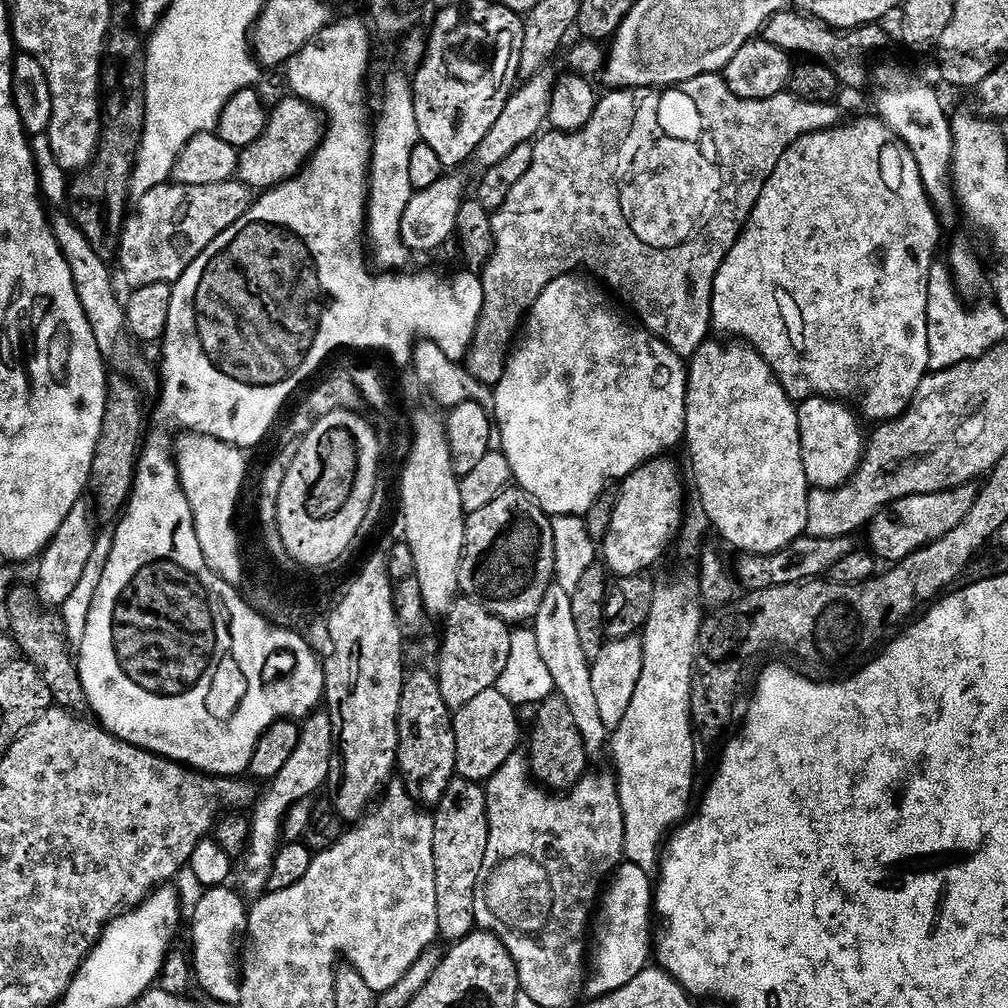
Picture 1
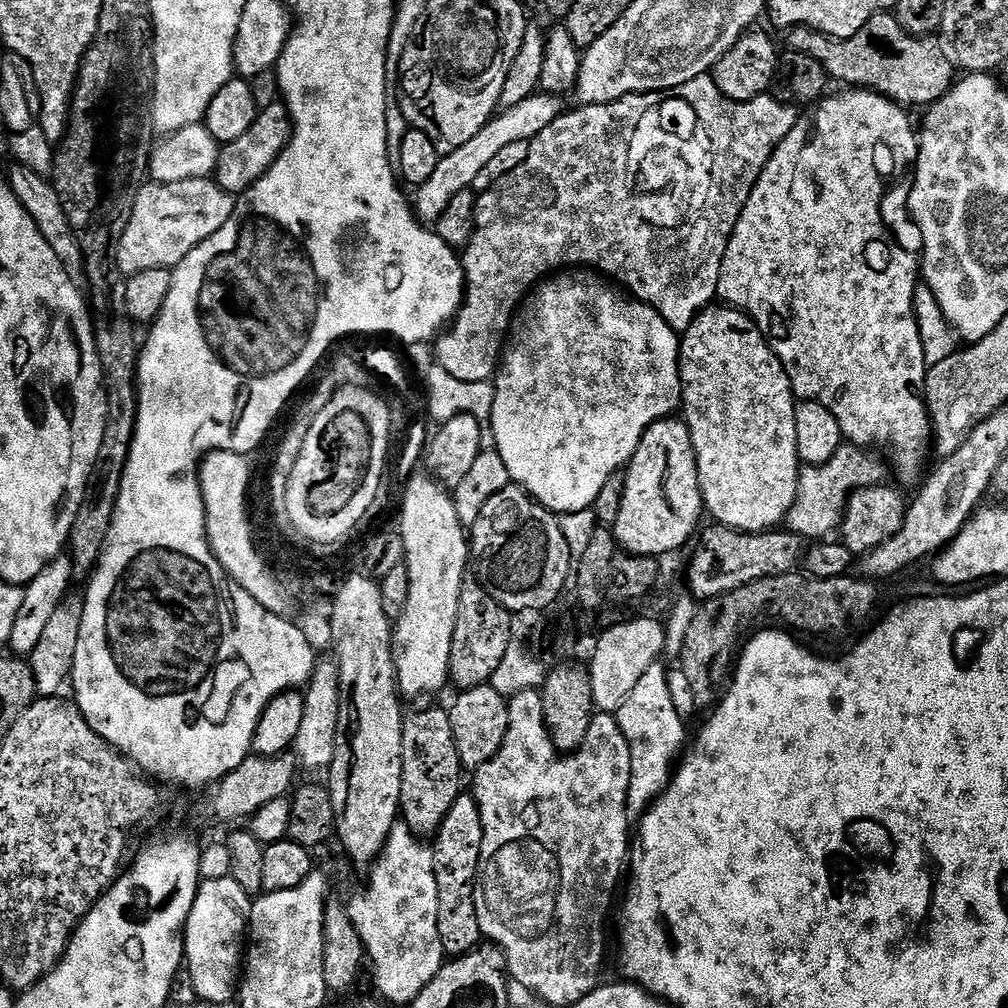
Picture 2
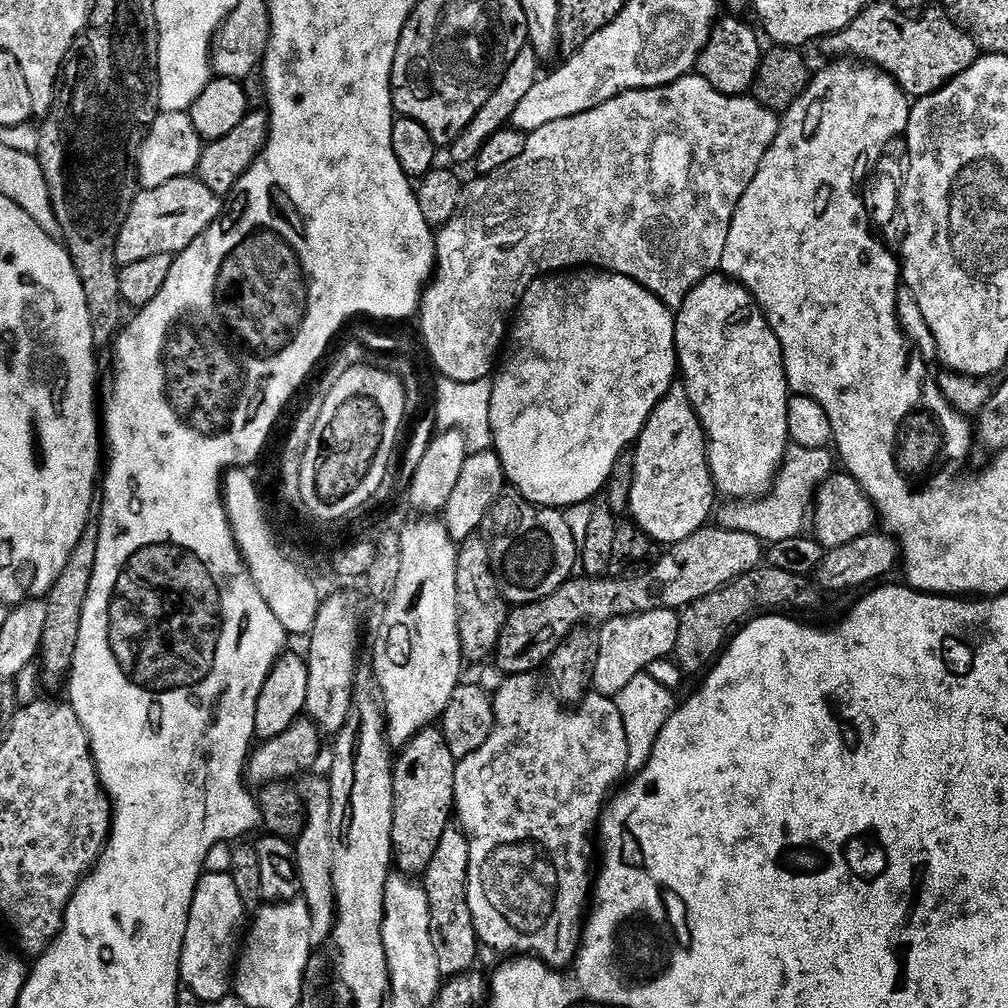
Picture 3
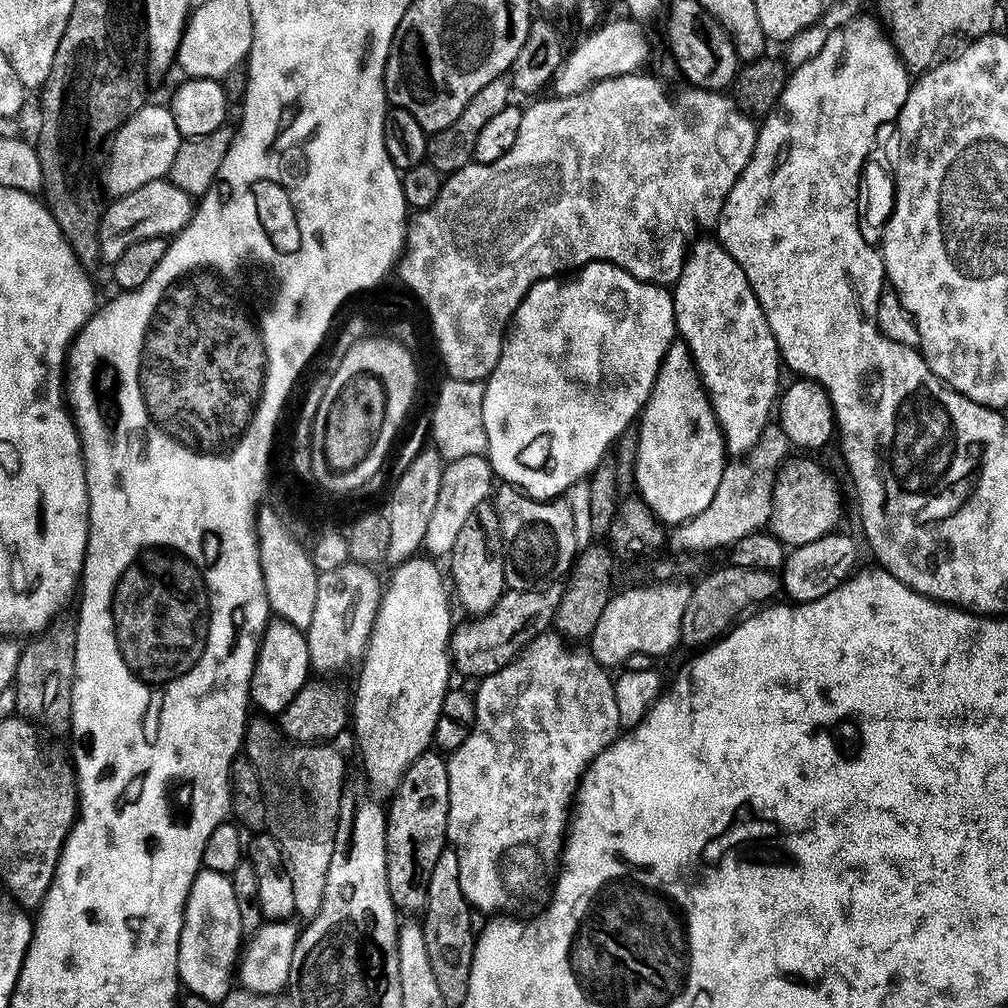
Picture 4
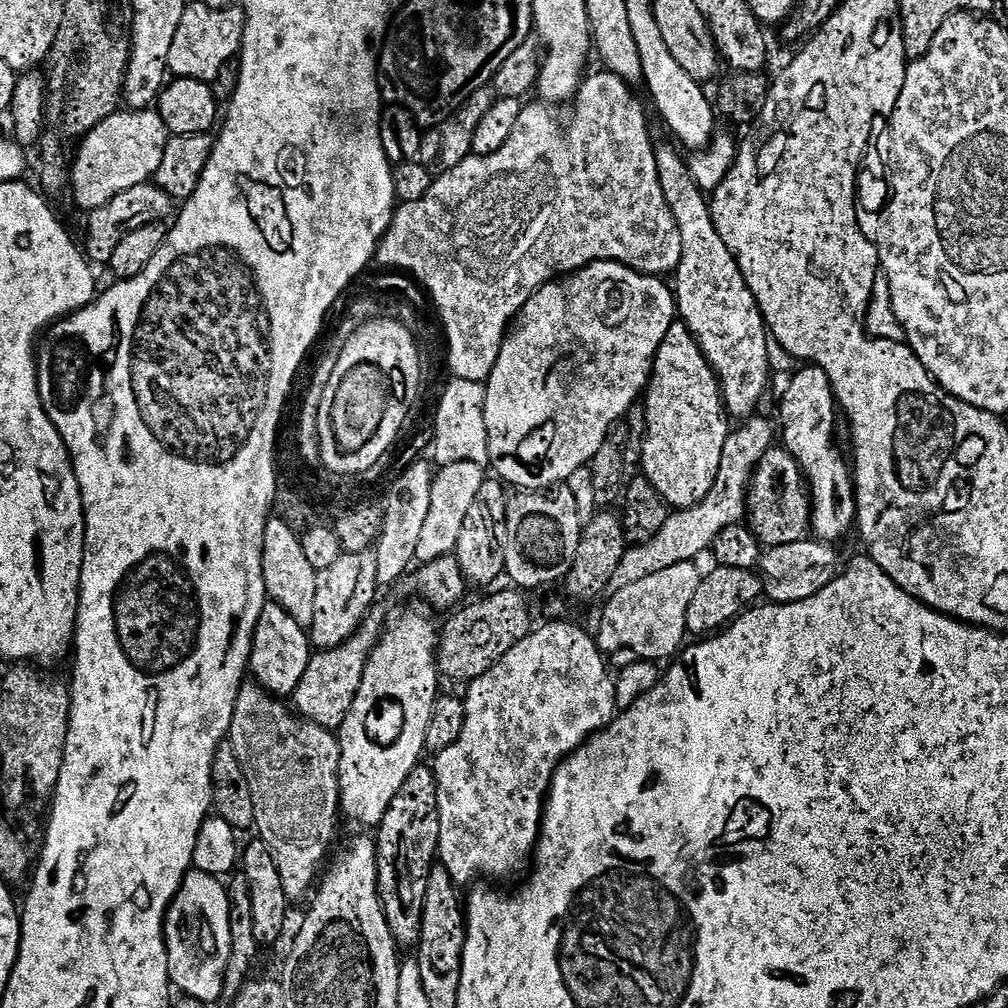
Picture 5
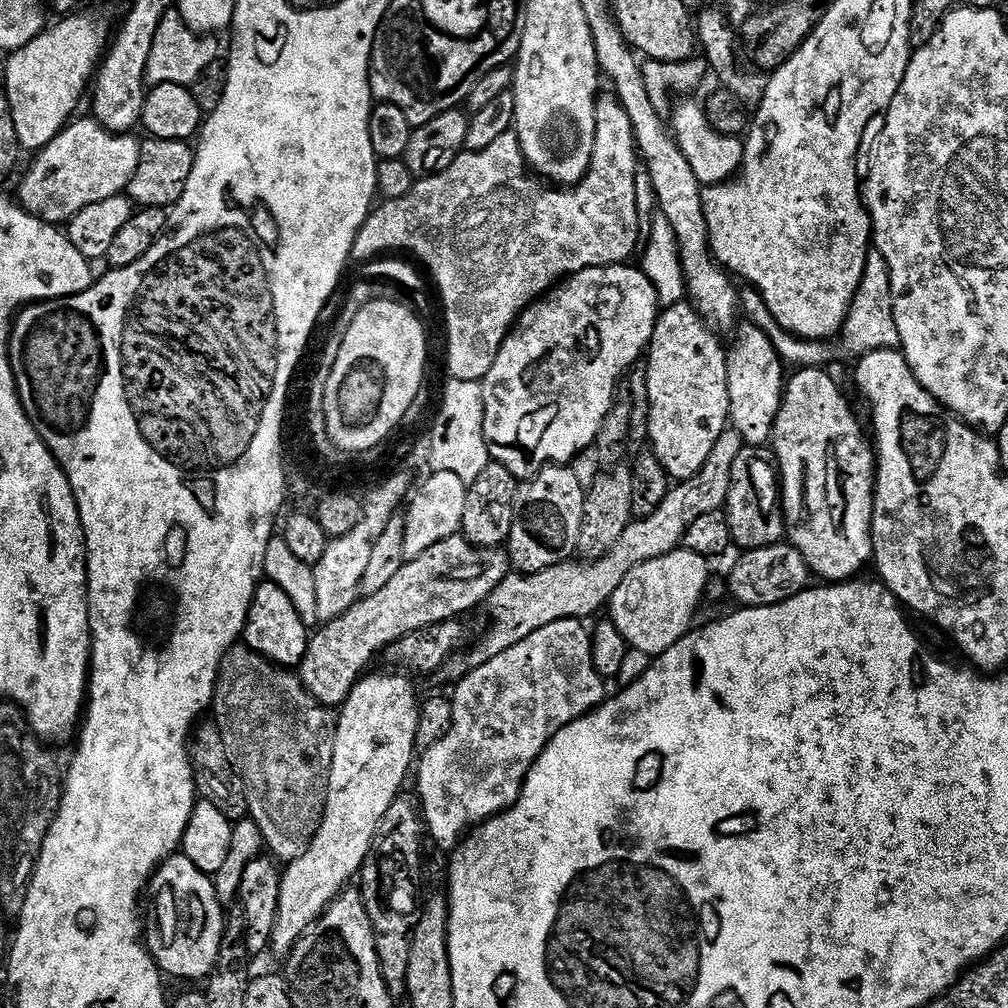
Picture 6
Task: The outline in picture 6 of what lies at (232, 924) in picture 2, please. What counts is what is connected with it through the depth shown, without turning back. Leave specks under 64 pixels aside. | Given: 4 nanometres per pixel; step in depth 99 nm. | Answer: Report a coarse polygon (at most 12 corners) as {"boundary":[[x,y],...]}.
{"boundary":[[173,854],[146,889],[146,943],[165,977],[203,981],[226,908]]}

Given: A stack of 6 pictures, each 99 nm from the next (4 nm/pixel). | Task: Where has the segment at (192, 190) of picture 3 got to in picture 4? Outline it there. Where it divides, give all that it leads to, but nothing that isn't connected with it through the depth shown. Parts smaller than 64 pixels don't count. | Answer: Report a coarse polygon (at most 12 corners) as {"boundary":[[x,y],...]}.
{"boundary":[[171,179],[113,199],[100,258],[183,232],[197,205]]}

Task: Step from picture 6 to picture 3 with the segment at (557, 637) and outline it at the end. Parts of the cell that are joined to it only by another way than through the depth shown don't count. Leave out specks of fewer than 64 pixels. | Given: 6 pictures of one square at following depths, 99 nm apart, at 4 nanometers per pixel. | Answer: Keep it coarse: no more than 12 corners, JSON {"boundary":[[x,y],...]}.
{"boundary":[[504,678],[457,760],[474,930],[575,961],[600,816],[613,697]]}

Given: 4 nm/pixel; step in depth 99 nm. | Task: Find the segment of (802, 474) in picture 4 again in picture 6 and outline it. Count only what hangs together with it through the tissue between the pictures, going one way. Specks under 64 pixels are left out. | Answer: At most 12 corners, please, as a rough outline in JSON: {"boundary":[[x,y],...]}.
{"boundary":[[745,446],[726,515],[740,550],[785,539],[778,468]]}

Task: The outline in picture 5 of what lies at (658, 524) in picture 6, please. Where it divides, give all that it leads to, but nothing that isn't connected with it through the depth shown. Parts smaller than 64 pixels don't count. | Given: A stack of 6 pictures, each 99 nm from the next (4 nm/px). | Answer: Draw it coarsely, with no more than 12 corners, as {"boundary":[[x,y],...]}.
{"boundary":[[763,414],[729,431],[710,494],[629,547],[608,592],[699,561],[745,519],[756,463],[778,432]]}

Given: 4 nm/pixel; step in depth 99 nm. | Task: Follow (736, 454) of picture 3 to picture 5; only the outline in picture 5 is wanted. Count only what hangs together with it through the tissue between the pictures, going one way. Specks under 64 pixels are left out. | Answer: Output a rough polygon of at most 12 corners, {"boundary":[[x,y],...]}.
{"boundary":[[656,150],[682,234],[679,319],[729,417],[757,415],[770,333],[687,159]]}

